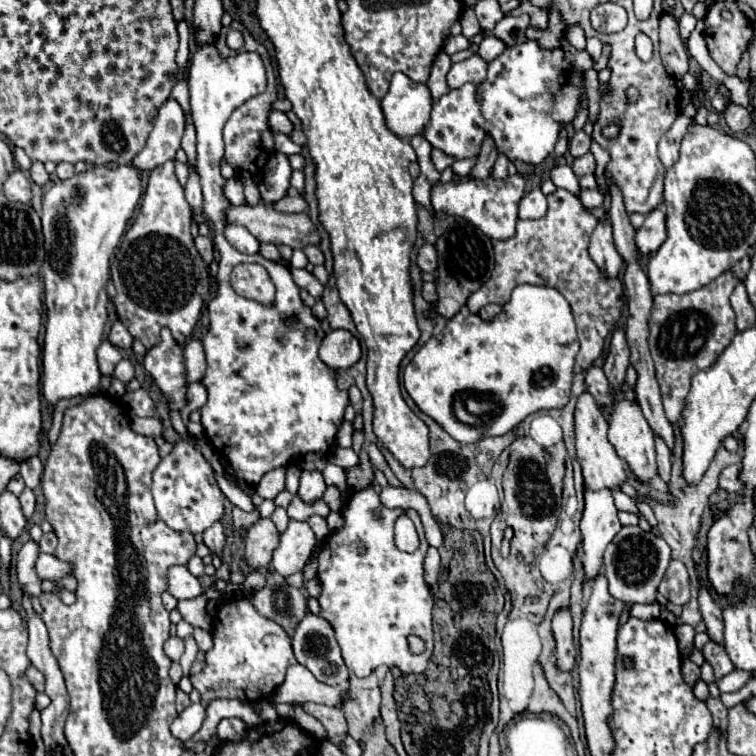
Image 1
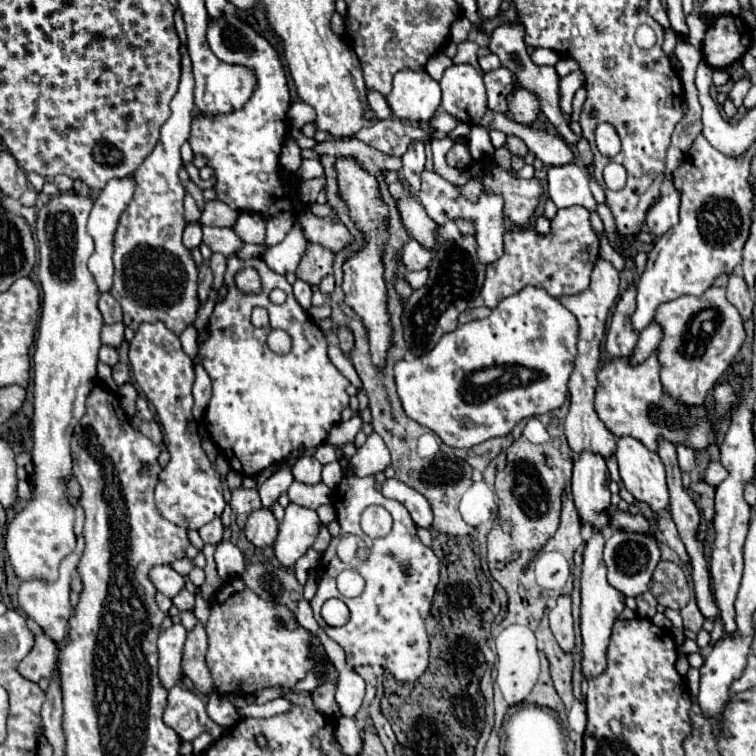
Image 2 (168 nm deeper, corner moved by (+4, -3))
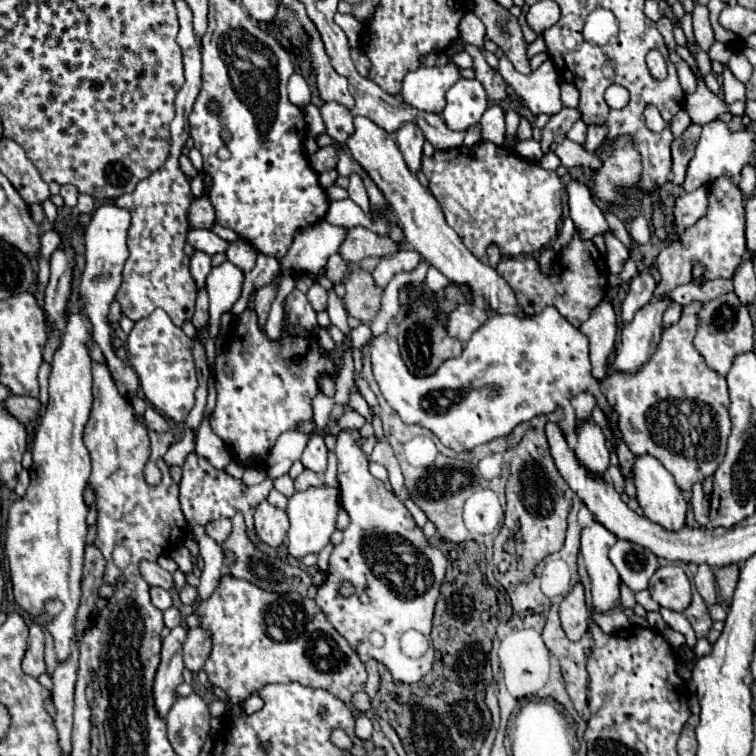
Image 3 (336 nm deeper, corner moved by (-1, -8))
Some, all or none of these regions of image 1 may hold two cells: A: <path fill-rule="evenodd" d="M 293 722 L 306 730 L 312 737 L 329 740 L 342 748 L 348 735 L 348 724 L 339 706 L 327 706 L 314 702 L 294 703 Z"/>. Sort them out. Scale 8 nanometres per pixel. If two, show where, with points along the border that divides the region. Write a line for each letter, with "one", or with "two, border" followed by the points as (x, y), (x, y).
A: two, border (302, 705), (302, 708), (323, 726), (326, 731), (326, 739)

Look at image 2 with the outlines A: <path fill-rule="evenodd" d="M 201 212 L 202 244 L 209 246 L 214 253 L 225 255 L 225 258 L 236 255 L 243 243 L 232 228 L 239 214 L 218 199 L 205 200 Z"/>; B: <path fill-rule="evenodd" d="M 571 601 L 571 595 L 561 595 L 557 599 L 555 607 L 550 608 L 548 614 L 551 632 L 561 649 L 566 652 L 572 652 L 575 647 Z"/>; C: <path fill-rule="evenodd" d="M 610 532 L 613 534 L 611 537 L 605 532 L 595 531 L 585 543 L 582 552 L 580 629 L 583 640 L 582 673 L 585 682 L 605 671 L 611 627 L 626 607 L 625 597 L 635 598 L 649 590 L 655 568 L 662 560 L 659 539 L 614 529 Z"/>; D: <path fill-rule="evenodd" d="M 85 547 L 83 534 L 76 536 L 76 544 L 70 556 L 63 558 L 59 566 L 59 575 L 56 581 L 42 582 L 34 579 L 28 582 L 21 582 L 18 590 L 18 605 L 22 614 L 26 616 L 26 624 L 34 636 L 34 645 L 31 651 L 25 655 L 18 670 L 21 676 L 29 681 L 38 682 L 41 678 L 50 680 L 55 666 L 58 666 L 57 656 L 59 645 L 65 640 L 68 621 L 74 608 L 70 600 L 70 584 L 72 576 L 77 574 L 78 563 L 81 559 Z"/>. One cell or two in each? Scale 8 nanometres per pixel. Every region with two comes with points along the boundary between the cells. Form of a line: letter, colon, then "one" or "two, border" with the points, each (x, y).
A: two, border (202, 226), (214, 225), (231, 228)
B: one
C: two, border (607, 535), (602, 554), (607, 570), (606, 578), (614, 588), (625, 596)
D: two, border (26, 618), (29, 617), (58, 645)

